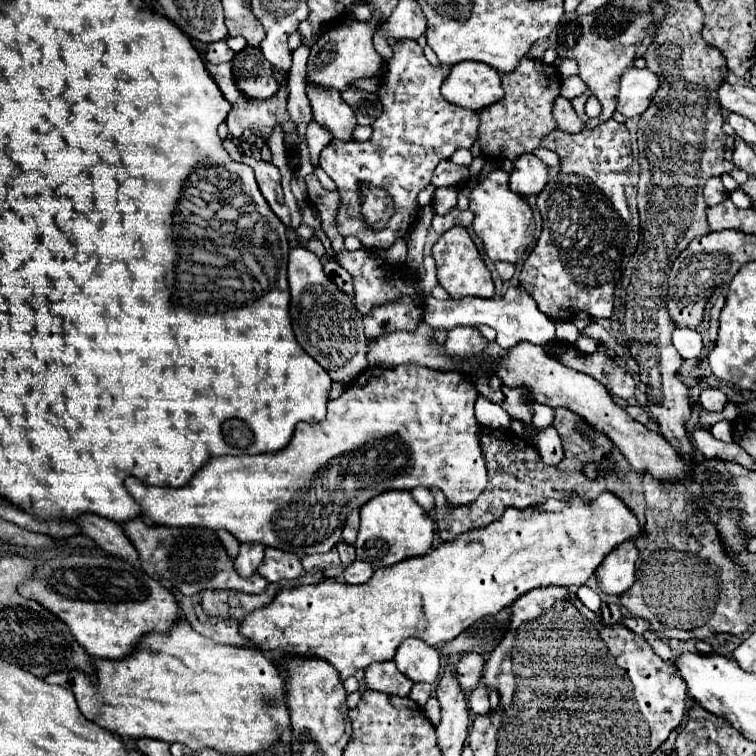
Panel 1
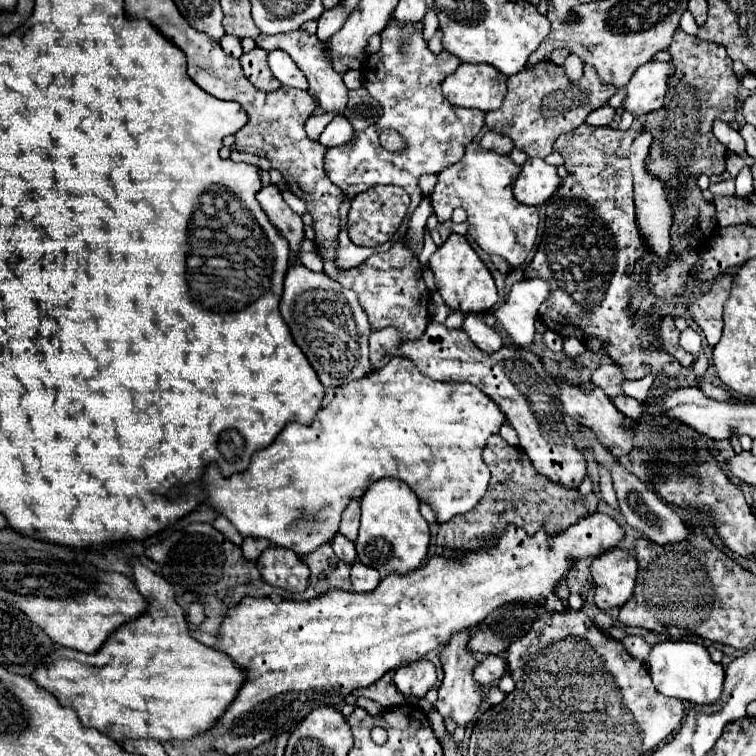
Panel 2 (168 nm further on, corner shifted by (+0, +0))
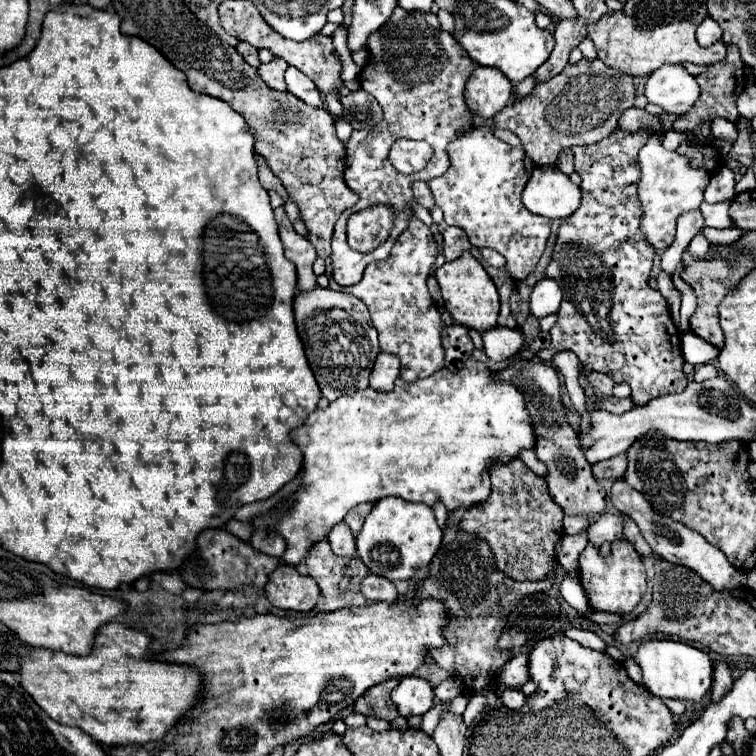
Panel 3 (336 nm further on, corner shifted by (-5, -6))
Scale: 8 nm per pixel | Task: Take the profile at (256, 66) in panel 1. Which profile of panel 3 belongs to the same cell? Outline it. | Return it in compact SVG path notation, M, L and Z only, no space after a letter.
M275 58L273 62L269 62L269 64L261 64L261 66L259 66L259 76L261 76L261 80L263 80L269 88L279 90L279 92L285 92L287 86L285 86L283 74L285 74L287 66L289 66L289 64L285 64L285 60Z

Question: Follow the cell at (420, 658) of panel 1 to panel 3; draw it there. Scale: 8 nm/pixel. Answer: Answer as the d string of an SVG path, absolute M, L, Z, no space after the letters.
M405 676L391 692L391 700L403 718L425 714L429 708L433 708L433 686L423 678Z

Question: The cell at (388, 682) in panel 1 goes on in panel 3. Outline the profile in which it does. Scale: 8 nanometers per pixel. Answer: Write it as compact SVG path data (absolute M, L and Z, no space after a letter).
M391 678L387 682L381 682L373 688L369 688L363 696L357 698L353 712L359 712L363 716L375 716L391 722L393 718L399 716L397 708L391 702L391 690L399 684L399 678Z

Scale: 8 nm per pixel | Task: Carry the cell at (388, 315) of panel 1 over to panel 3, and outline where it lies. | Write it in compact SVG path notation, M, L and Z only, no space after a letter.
M381 352L375 360L373 372L369 376L369 386L373 386L373 390L377 392L389 392L393 390L393 382L399 376L399 360L393 354L385 354Z

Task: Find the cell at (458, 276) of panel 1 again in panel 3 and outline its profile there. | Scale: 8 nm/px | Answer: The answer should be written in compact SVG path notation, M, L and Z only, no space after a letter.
M461 254L455 262L445 262L441 268L435 270L435 278L439 282L445 308L451 312L453 320L461 326L473 328L477 332L483 332L487 328L497 326L497 316L499 316L499 294L489 278L489 274L483 270L483 266L469 254Z

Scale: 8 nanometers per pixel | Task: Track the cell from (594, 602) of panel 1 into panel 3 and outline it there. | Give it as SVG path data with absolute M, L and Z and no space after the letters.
M567 574L561 582L561 592L565 594L565 600L577 610L577 612L585 612L589 610L589 602L587 602L587 596L579 584L579 580L575 580L573 574Z

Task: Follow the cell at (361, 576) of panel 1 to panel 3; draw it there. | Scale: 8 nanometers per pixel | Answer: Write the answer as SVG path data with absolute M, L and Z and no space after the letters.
M369 574L363 584L361 592L369 602L395 602L397 600L397 590L391 580L385 580L383 576Z

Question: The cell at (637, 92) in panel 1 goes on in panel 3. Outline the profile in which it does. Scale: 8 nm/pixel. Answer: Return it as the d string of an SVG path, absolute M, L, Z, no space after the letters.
M663 64L645 84L649 102L665 108L669 114L685 114L699 98L699 84L681 64Z

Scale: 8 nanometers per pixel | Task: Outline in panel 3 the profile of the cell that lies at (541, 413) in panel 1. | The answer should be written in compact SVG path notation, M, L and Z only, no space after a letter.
M613 484L611 502L619 512L627 514L639 526L639 530L645 536L647 544L663 560L667 560L671 564L685 566L685 568L697 572L715 590L735 590L735 588L743 588L747 584L747 574L737 572L729 564L729 560L725 558L725 554L719 548L715 548L705 538L701 538L699 532L695 532L695 530L691 530L691 528L687 528L687 526L683 526L683 524L679 524L679 522L675 522L671 518L663 518L659 512L655 512L649 506L645 496L641 492L637 492L637 490L633 490L629 484Z

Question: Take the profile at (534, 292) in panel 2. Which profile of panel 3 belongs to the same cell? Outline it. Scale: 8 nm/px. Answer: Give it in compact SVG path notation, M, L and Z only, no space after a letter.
M543 278L531 292L531 316L543 318L559 310L563 292L553 278Z

